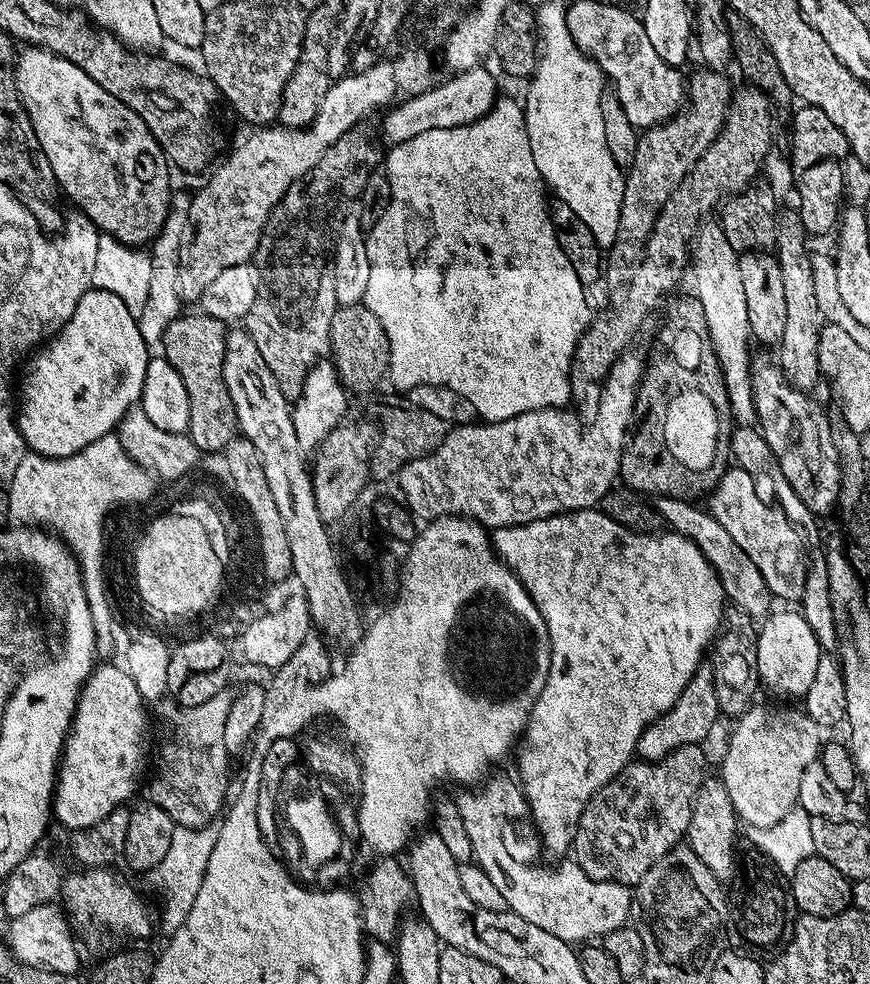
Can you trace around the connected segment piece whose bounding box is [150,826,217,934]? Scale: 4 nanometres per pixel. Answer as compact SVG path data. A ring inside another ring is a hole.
M177 826L174 834L170 838L170 850L166 850L166 858L158 862L158 866L152 869L150 879L156 887L156 892L160 895L160 912L158 908L158 924L165 928L165 933L177 932L186 922L186 914L190 914L190 906L194 906L194 898L198 898L198 886L202 886L202 878L206 874L206 866L210 862L210 854L214 850L217 829L212 826L203 828L181 828Z

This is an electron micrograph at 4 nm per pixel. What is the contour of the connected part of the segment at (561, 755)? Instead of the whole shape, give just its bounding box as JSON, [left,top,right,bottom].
[490,510,722,858]

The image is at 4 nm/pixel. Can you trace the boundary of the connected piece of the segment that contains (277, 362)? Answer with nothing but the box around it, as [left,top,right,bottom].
[242,127,382,402]

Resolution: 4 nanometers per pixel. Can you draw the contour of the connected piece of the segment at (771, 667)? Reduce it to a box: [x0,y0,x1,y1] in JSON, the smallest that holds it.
[756,612,822,696]

